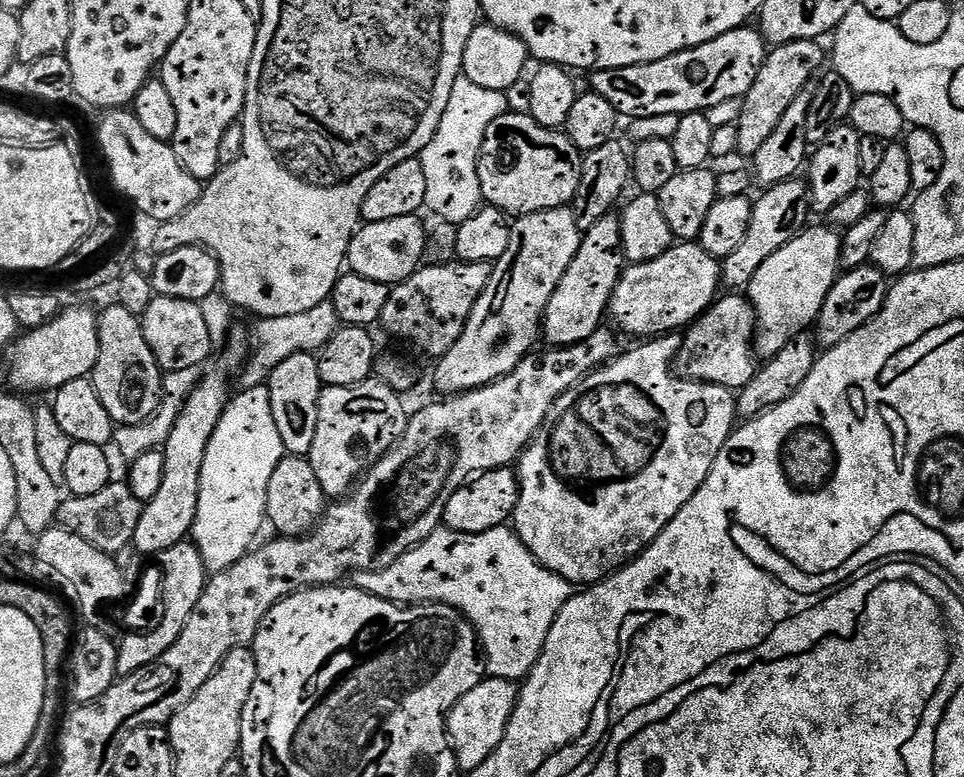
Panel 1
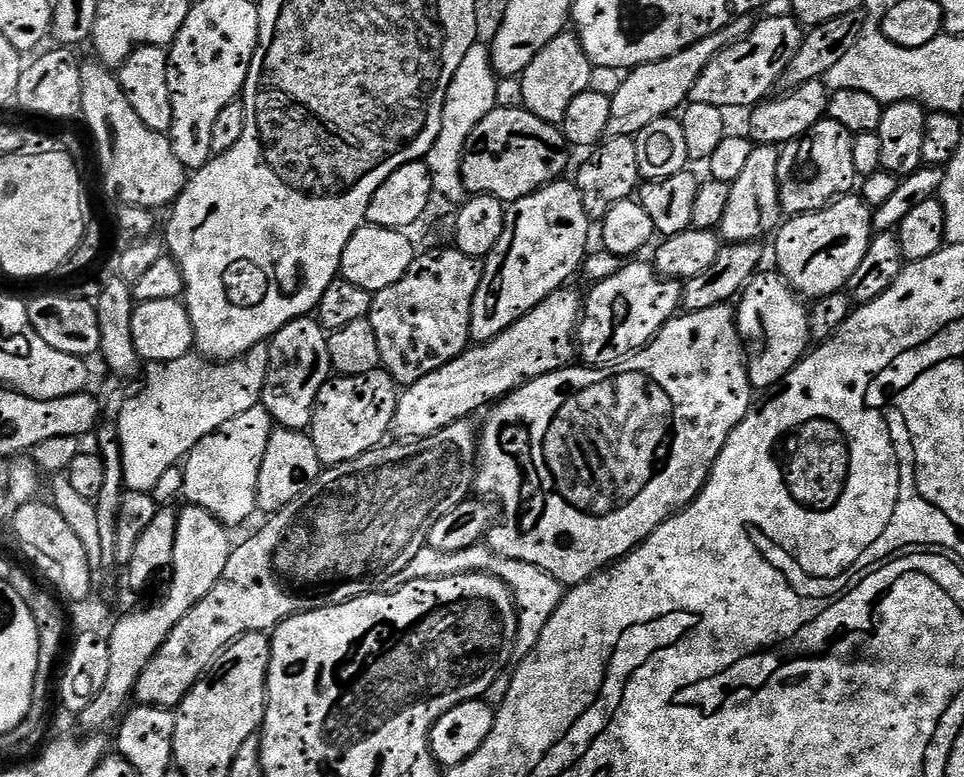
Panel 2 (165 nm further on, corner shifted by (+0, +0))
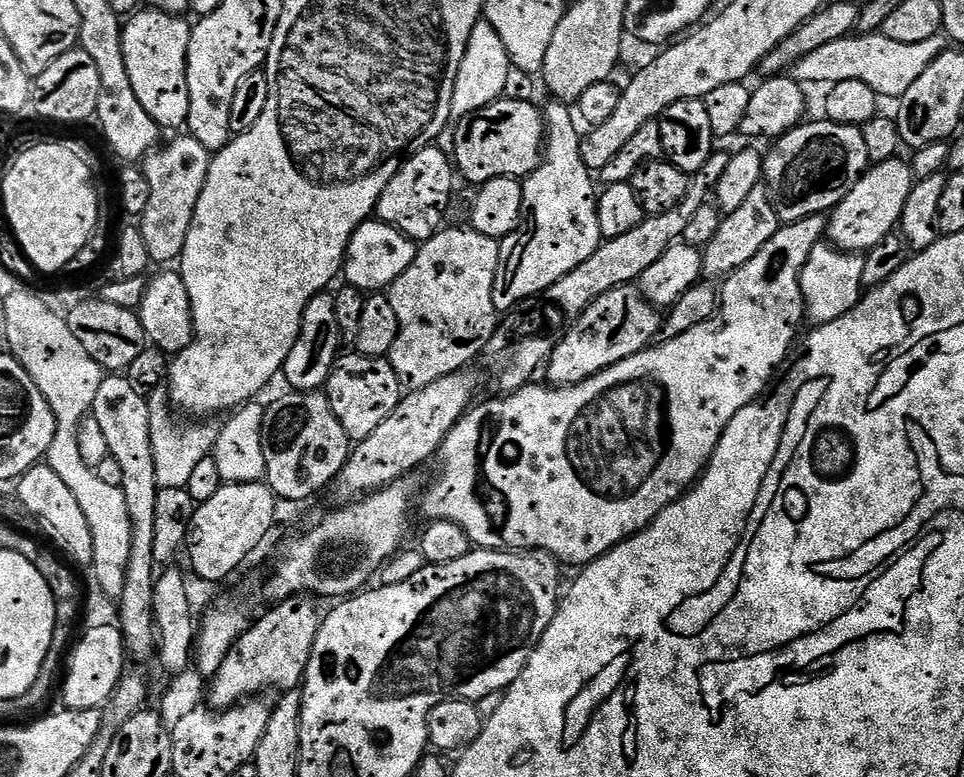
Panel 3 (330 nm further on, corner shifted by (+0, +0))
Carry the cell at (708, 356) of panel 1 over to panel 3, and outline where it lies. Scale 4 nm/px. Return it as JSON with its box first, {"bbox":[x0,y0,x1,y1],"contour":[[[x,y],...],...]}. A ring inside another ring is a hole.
{"bbox":[800,242,865,326],"contour":[[[821,242],[814,246],[806,260],[806,266],[802,266],[800,275],[800,289],[804,295],[804,306],[806,316],[813,325],[819,326],[829,324],[838,318],[842,318],[846,313],[860,301],[862,293],[865,291],[863,284],[863,268],[865,257],[855,252],[843,252],[840,248],[828,242]]]}

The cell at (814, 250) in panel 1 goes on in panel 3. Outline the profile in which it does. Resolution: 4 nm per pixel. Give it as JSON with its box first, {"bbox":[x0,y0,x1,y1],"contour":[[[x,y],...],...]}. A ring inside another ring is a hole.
{"bbox":[827,158,913,254],"contour":[[[897,158],[881,164],[872,164],[864,173],[864,177],[856,183],[854,190],[850,190],[850,194],[846,194],[844,201],[837,208],[832,209],[827,217],[827,239],[843,252],[857,254],[867,253],[883,244],[897,231],[900,215],[903,212],[903,207],[906,206],[906,200],[910,197],[913,185],[912,165],[907,159]]]}

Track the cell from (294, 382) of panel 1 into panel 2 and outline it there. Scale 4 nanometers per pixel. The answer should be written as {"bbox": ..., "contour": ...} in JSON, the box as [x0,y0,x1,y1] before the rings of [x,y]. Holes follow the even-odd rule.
{"bbox":[267,315,334,430],"contour":[[[311,315],[300,316],[276,333],[275,344],[275,360],[271,365],[267,383],[267,387],[271,391],[272,388],[276,391],[272,396],[270,411],[281,425],[300,430],[311,421],[318,394],[334,372],[330,332],[320,323],[319,319],[313,318]]]}

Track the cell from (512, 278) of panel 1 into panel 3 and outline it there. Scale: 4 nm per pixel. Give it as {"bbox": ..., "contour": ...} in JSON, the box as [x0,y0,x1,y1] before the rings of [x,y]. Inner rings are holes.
{"bbox":[494,102,602,314],"contour":[[[552,102],[548,109],[543,109],[546,143],[542,163],[523,181],[524,214],[519,226],[500,240],[500,265],[494,278],[494,306],[497,313],[504,314],[507,308],[512,308],[531,296],[539,297],[547,288],[554,286],[558,278],[570,274],[574,266],[586,262],[586,258],[590,258],[590,254],[594,254],[594,250],[602,242],[596,209],[598,188],[592,185],[593,173],[582,162],[582,132],[576,129],[578,120],[573,109],[571,112],[568,108],[571,107],[567,103]]]}

